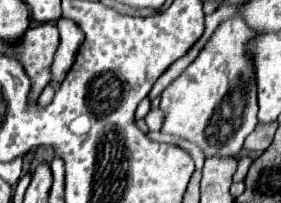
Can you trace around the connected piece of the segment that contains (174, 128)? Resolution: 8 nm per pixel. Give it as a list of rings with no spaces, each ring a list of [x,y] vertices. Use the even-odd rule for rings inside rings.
[[[237,16],[233,20],[221,22],[221,26],[215,30],[211,40],[205,44],[205,48],[199,52],[195,62],[175,80],[163,94],[159,108],[163,110],[163,126],[161,132],[173,134],[185,140],[191,140],[197,144],[205,158],[209,156],[239,156],[245,138],[255,130],[257,126],[257,88],[255,88],[255,74],[253,66],[247,58],[247,40],[253,38],[255,32],[245,26],[245,22]]]

